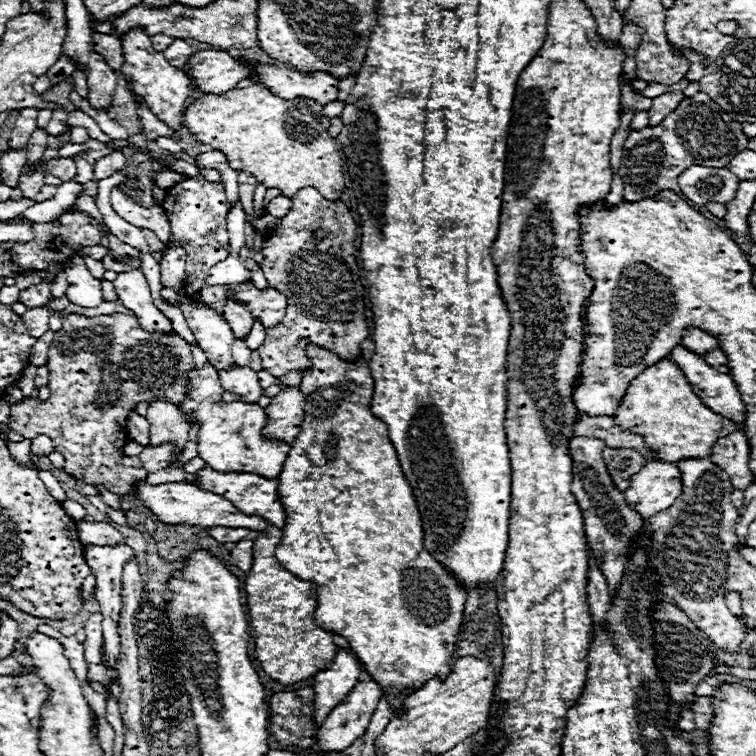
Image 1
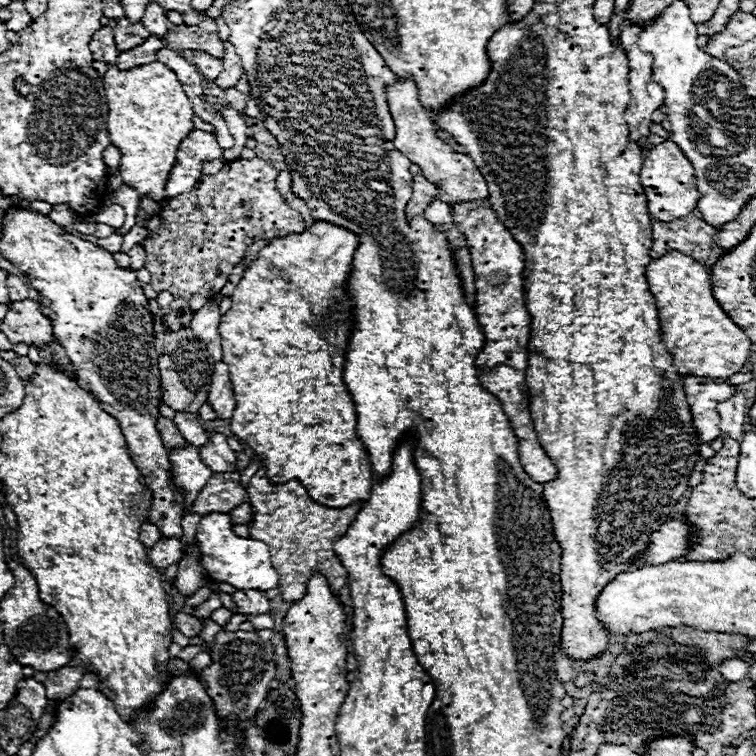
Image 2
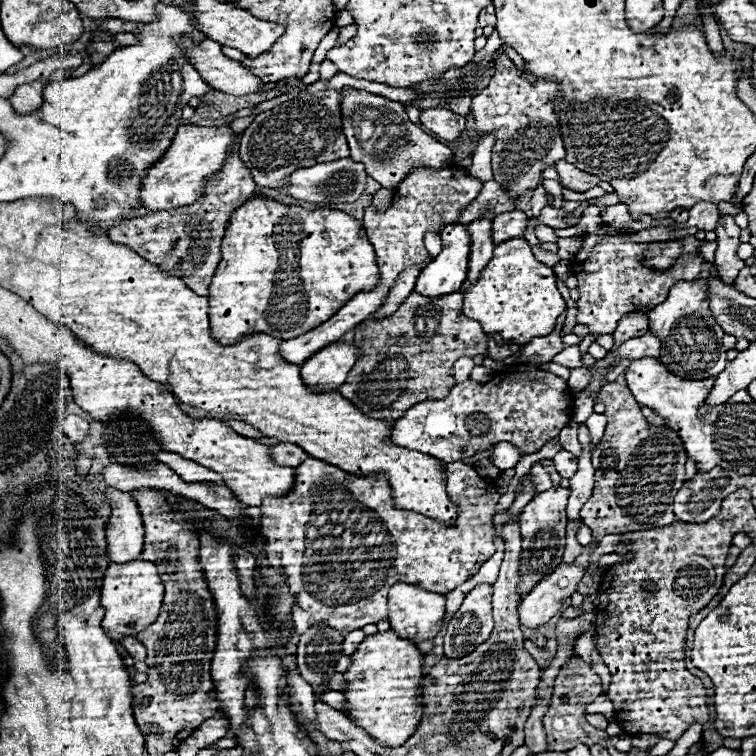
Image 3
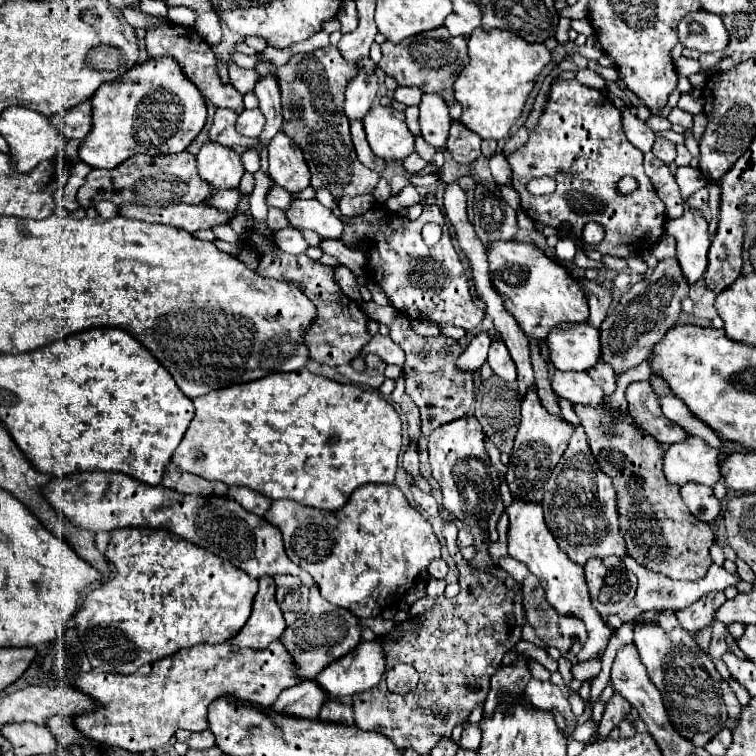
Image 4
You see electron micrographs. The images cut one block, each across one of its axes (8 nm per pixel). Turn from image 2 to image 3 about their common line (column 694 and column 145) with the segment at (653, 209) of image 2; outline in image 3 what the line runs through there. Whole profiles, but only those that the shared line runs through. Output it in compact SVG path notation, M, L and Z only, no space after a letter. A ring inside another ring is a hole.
M182 124L172 140L168 152L150 170L146 170L144 186L140 190L140 202L144 208L172 210L196 202L206 188L206 182L222 170L226 158L234 146L234 130L230 126L194 126Z

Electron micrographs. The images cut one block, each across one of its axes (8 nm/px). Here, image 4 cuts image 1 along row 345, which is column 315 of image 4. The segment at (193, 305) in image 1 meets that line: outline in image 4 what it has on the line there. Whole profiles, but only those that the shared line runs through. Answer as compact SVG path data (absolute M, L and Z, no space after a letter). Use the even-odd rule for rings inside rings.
M316 198L312 200L292 200L286 210L286 218L296 230L314 230L322 238L340 238L344 224L340 218L332 214L330 208L320 204Z

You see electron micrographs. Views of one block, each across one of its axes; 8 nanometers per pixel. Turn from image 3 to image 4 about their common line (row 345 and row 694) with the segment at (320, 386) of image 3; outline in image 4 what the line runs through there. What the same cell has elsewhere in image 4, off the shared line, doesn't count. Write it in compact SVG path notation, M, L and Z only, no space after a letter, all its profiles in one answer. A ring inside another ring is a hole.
M382 636L366 642L362 640L350 654L334 660L316 682L332 696L348 696L364 692L376 686L386 672L386 654L382 648Z

